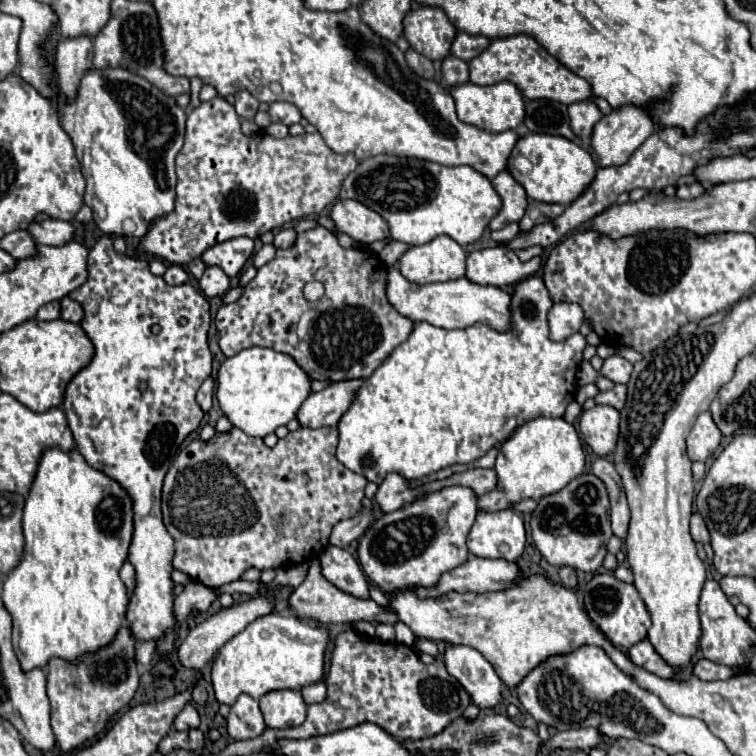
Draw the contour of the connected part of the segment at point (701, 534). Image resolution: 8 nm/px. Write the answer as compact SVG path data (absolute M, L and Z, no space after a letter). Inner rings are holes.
M693 513L691 517L691 535L697 543L707 543L709 541L709 531L703 523L703 517L699 513Z

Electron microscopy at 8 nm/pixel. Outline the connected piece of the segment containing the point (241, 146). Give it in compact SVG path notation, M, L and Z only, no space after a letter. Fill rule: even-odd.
M217 95L215 99L211 99L211 101L201 103L199 107L195 107L195 109L189 113L189 117L187 117L185 145L183 145L183 149L181 149L179 155L177 155L177 177L179 177L179 181L177 181L177 203L175 203L175 211L169 213L165 219L157 219L157 221L153 223L153 227L149 229L149 233L147 233L147 235L143 237L143 241L141 241L141 251L149 253L149 255L153 255L153 257L165 259L165 261L169 261L169 263L185 265L185 263L189 263L191 259L201 257L201 253L203 253L205 249L209 249L209 247L213 247L213 245L217 245L217 243L223 243L223 241L227 241L227 239L235 239L235 237L241 237L241 235L255 239L255 237L267 233L267 231L277 231L277 229L281 229L283 225L287 225L287 223L291 223L291 221L305 219L305 217L315 217L315 215L319 215L327 205L331 205L331 203L339 197L343 179L345 179L355 167L357 167L357 159L355 159L353 153L349 153L349 155L337 155L337 153L333 153L333 151L325 145L325 141L323 141L323 137L321 137L319 133L311 133L311 135L305 133L305 135L299 135L299 137L287 135L285 139L275 139L275 137L271 137L269 133L257 133L257 135L251 135L251 137L243 135L243 131L241 131L241 119L239 119L239 115L235 113L235 107L233 107L227 99L223 99L223 97Z

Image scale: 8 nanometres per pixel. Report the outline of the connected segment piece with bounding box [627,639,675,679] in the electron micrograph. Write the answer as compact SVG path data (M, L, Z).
M643 639L643 641L637 643L637 645L633 645L633 647L627 651L627 655L629 655L629 659L631 659L637 667L641 667L641 669L645 669L645 671L649 671L649 673L653 673L653 675L657 675L657 677L669 679L669 677L675 675L675 671L657 655L657 651L653 649L653 645L651 645L647 639Z

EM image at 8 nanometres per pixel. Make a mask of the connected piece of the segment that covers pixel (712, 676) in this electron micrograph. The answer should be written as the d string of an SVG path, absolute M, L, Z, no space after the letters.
M701 659L695 663L693 667L693 673L703 679L703 681L715 681L715 679L729 679L731 675L739 673L739 669L729 669L725 665L715 665L713 661L707 661L707 659Z

